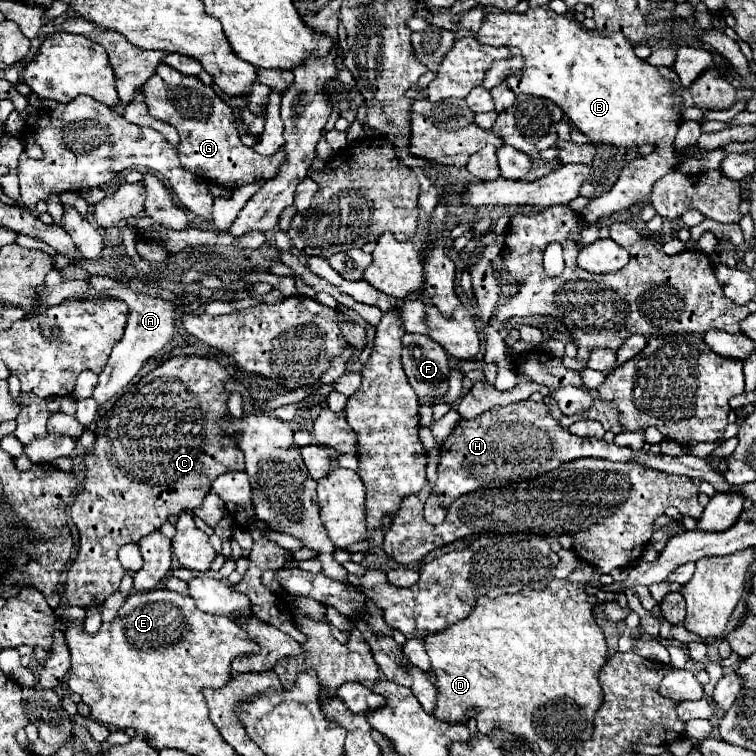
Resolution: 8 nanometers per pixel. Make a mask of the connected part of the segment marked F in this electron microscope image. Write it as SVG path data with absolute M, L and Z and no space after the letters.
M407 334L401 338L403 344L403 368L407 374L409 384L413 386L413 390L419 396L419 404L421 406L433 406L435 398L443 398L449 390L449 358L447 352L443 352L443 346L439 346L437 342L433 342L429 336L423 334Z

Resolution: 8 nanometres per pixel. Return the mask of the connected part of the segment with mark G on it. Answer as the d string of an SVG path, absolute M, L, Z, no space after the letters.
M163 62L155 70L155 76L151 76L151 80L141 86L141 92L151 116L177 128L181 138L179 160L185 170L197 174L207 182L239 188L261 178L269 180L277 174L279 164L285 160L283 148L273 156L261 156L253 148L243 146L233 110L215 94L211 86L205 86L197 76L181 74Z

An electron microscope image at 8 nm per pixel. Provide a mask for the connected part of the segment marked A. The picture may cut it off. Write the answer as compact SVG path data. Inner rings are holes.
M89 276L87 278L89 284L93 286L93 290L101 296L111 296L111 298L119 298L129 306L129 316L127 316L127 326L125 326L125 334L121 338L121 342L113 348L113 354L109 356L107 366L103 368L103 372L99 374L99 384L95 386L93 398L97 404L105 404L109 398L113 398L115 394L119 394L133 378L135 374L141 370L141 366L153 356L157 354L165 344L169 344L173 340L175 334L175 320L177 320L177 306L173 302L163 302L157 298L151 298L143 292L133 292L129 288L123 288L117 280L107 278L107 276Z

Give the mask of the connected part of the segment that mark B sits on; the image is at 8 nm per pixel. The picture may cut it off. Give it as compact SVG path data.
M549 6L529 8L527 12L487 12L483 18L483 24L479 32L475 34L475 40L483 44L495 44L495 46L515 46L521 50L523 56L523 72L517 72L513 76L507 76L507 86L515 94L531 94L531 96L543 96L553 102L557 102L565 116L571 120L575 128L579 128L583 134L587 134L593 142L613 144L613 146L629 146L629 144L657 144L657 150L651 156L635 158L627 162L619 174L619 180L610 191L601 195L601 198L591 200L581 212L583 218L591 224L597 222L605 214L615 214L621 210L627 210L629 206L643 202L649 194L653 184L663 178L669 170L677 166L677 150L673 148L675 134L681 124L681 110L689 106L697 106L703 110L721 110L729 108L735 102L735 88L719 74L719 70L707 70L703 72L691 88L683 88L677 74L671 68L655 68L643 60L639 60L633 52L631 42L621 32L597 32L587 30L581 22L573 20L571 14L555 14Z

